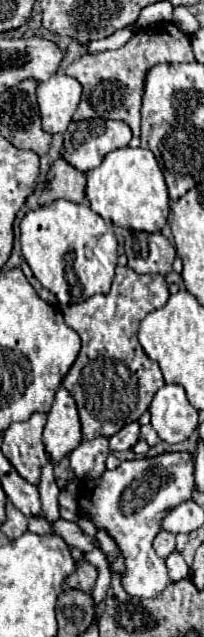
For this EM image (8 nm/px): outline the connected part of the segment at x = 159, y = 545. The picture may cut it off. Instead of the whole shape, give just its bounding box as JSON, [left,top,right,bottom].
[154,530,176,558]

